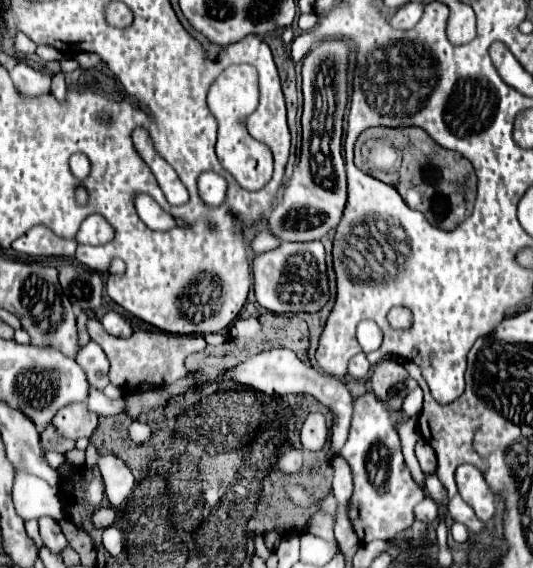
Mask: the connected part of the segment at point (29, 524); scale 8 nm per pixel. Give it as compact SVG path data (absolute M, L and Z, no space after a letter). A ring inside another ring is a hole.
M31 519L26 521L25 529L26 529L27 535L35 542L37 548L40 549L44 544L39 535L38 521L36 519Z

